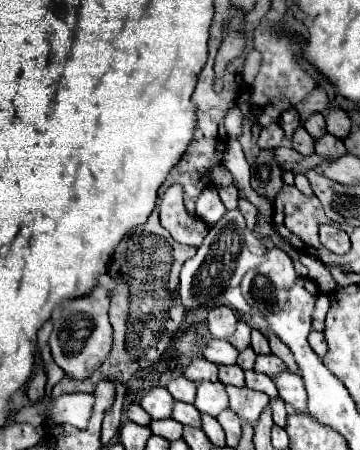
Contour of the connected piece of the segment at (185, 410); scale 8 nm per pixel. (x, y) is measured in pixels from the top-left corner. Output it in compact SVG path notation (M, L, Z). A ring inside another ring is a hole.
M175 401L173 405L173 413L171 419L183 423L183 425L193 425L193 427L201 427L201 415L197 413L195 405L191 403L183 403L183 401Z

